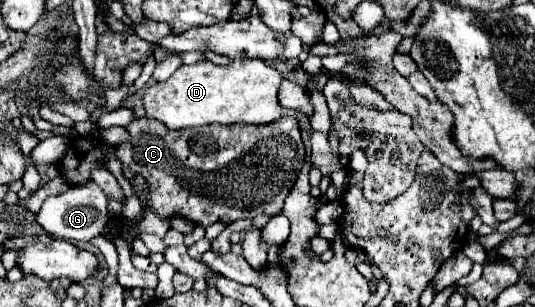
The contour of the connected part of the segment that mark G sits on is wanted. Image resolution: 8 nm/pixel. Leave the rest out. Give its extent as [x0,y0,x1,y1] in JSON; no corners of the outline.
[35,182,109,242]

